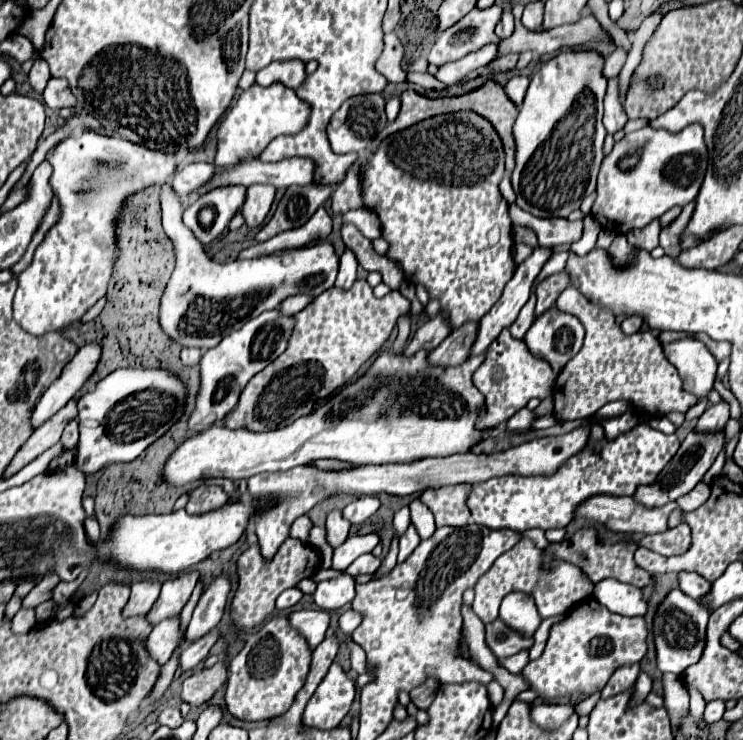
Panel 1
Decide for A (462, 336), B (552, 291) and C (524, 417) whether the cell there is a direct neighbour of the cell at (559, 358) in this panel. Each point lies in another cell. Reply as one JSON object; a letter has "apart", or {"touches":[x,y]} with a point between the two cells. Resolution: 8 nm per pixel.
{"A":"apart","B":{"touches":[546,310]},"C":"apart"}

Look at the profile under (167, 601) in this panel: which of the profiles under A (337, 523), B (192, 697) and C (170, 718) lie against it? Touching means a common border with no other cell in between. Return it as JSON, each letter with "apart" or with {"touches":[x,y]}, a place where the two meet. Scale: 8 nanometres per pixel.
{"A":"apart","B":"apart","C":"apart"}

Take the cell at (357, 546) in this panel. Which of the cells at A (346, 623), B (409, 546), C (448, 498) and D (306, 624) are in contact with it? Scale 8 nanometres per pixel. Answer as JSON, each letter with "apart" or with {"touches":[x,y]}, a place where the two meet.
{"A":"apart","B":"apart","C":"apart","D":"apart"}

